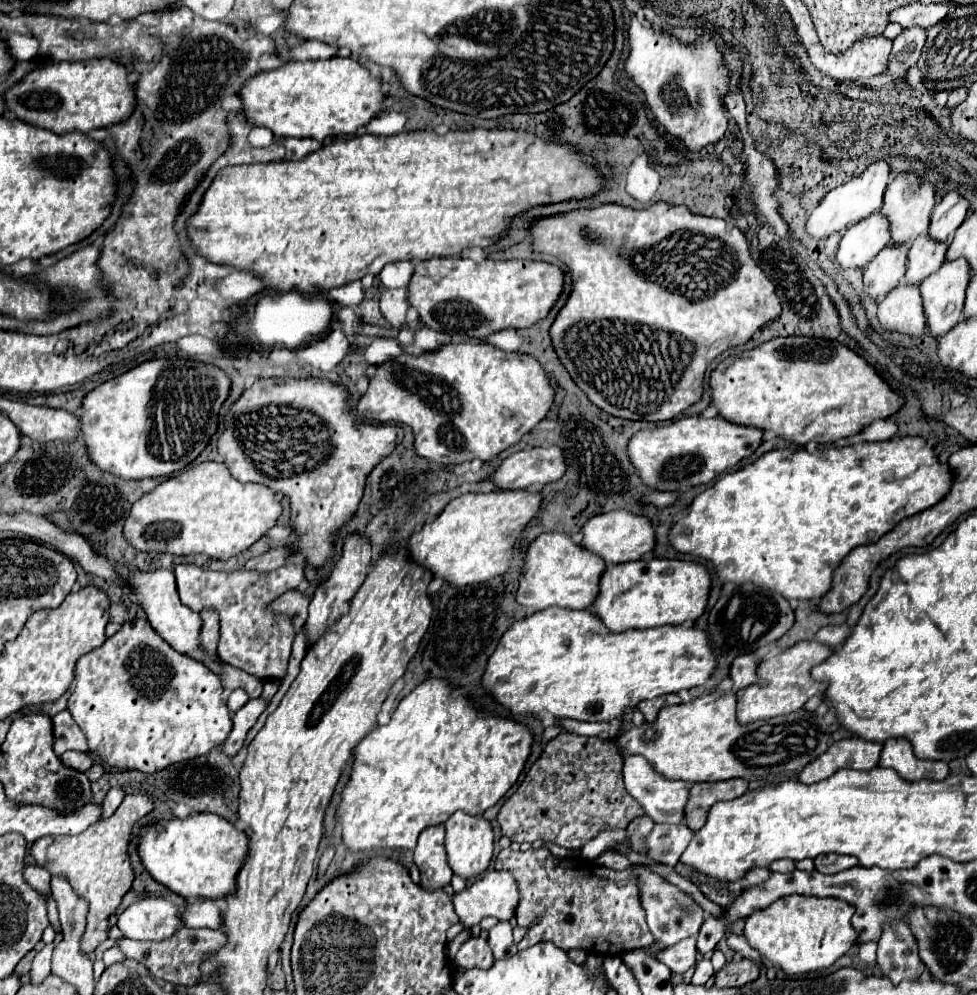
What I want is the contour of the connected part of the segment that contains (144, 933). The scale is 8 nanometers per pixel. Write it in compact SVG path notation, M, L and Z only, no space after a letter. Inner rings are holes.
M145 898L129 906L117 922L119 930L131 940L167 940L181 926L181 910L163 898Z

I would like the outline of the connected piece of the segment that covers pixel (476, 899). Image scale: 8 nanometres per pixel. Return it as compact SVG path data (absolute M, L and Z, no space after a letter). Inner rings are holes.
M493 870L493 872L485 872L471 886L467 886L463 892L455 894L453 902L455 902L455 912L461 920L461 924L471 928L471 926L479 924L485 916L495 916L497 920L511 920L519 906L519 898L521 898L521 894L519 894L513 874L505 872L505 870L501 870L501 872Z

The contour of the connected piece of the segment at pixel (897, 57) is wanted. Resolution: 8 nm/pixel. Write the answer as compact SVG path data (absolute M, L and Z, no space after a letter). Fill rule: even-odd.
M917 26L917 28L903 30L893 40L893 50L891 50L891 60L889 60L887 74L897 76L895 82L901 82L905 78L907 70L917 64L919 54L921 54L923 44L925 44L925 38L927 38L927 30Z

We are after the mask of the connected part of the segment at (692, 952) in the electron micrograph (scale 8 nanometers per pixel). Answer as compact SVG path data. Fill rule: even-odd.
M689 936L669 948L659 950L657 954L653 954L655 960L663 962L671 972L675 974L683 974L687 972L691 966L695 966L695 956L697 956L697 948L695 948L695 936Z

